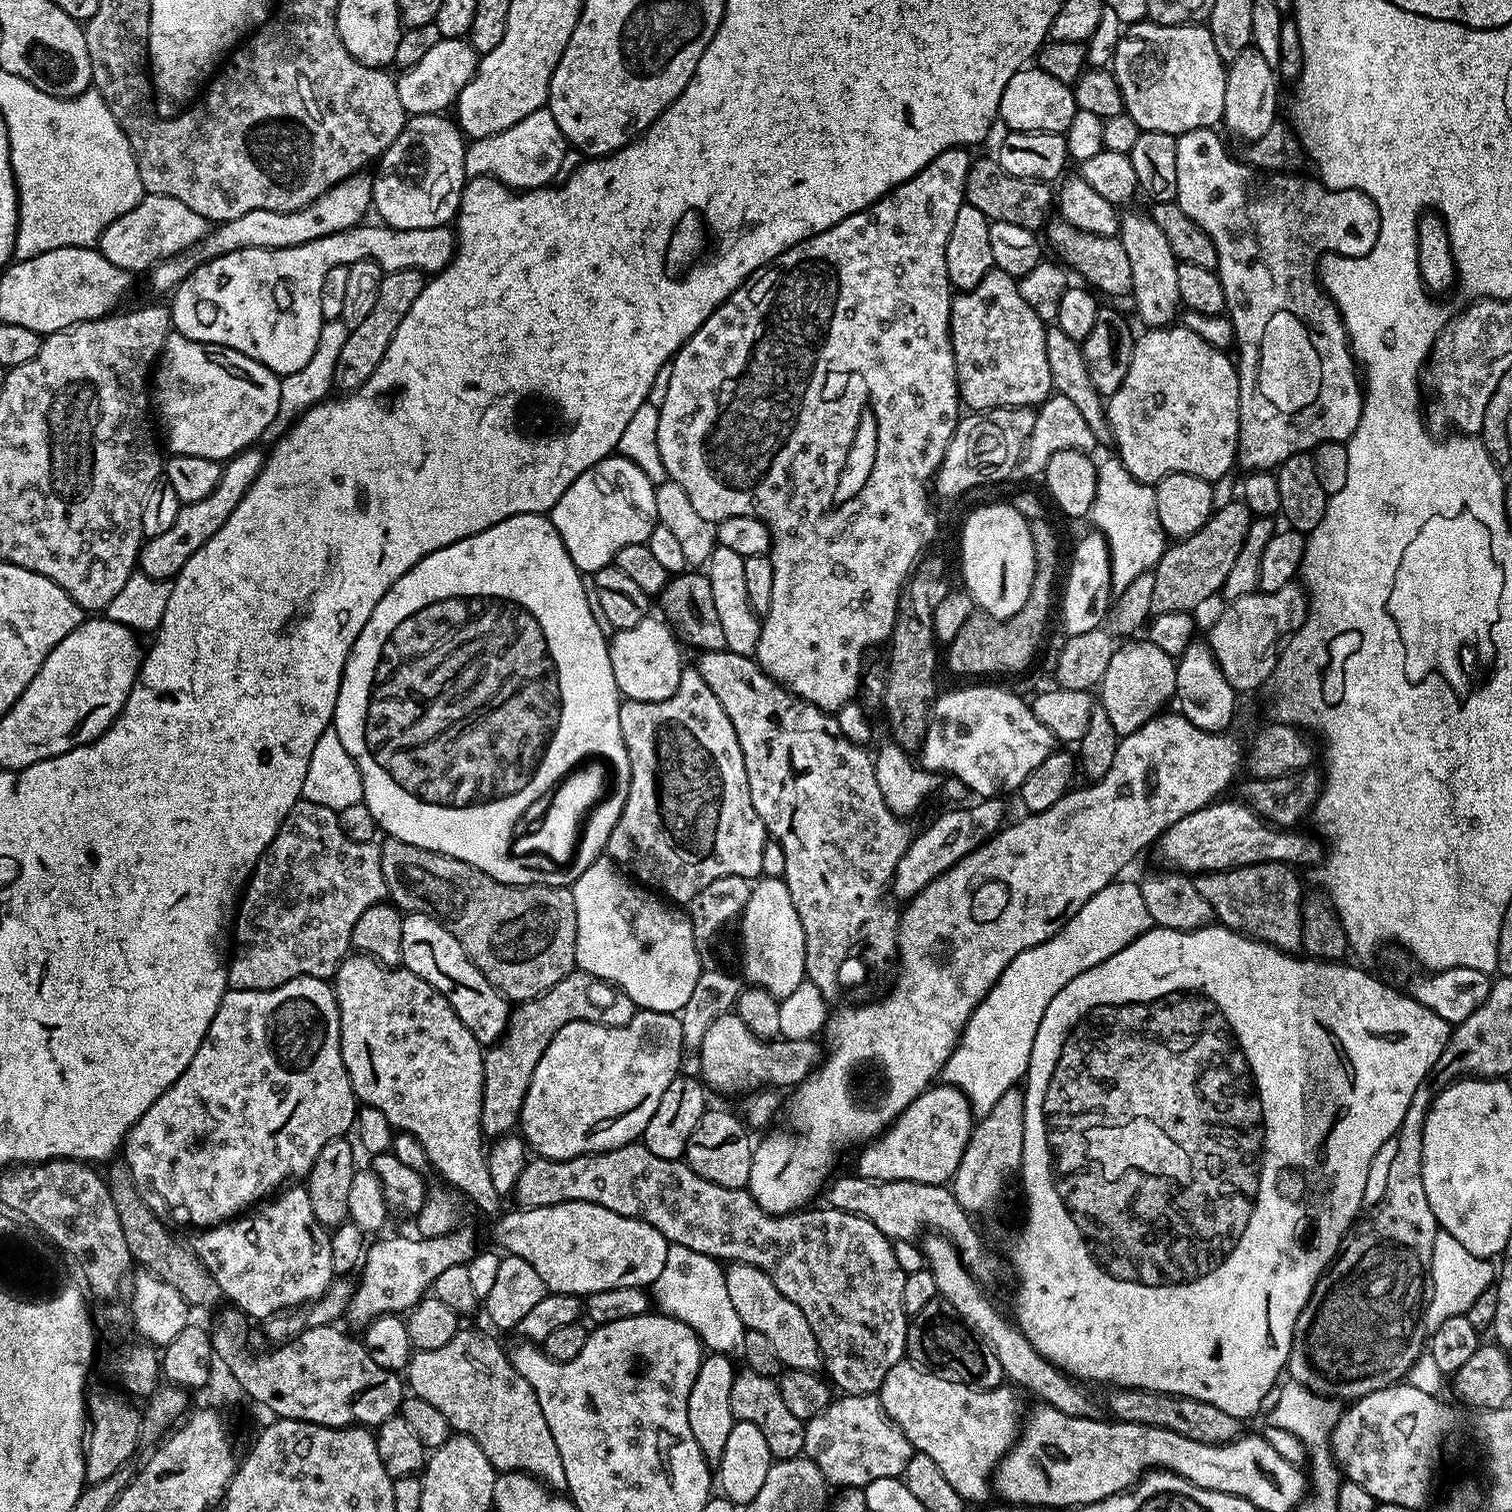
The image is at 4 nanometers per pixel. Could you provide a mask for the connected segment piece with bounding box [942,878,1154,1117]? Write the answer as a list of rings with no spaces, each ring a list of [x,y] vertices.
[[[1117,878],[1102,890],[1098,890],[1098,894],[1094,894],[1094,898],[1090,898],[1090,902],[1086,902],[1086,906],[1082,906],[1082,910],[1078,910],[1078,914],[1074,914],[1074,918],[1070,918],[1070,922],[1066,922],[1066,926],[1062,926],[1062,930],[1054,934],[1054,938],[1030,950],[1022,950],[1022,954],[1018,954],[1018,958],[1014,958],[1014,962],[1010,962],[1010,966],[1002,970],[998,982],[994,982],[994,986],[988,991],[986,998],[982,998],[974,1014],[970,1014],[964,1031],[960,1033],[960,1041],[944,1063],[942,1076],[953,1088],[959,1088],[963,1092],[977,1117],[986,1115],[990,1106],[994,1106],[994,1102],[998,1102],[998,1098],[1002,1098],[1006,1090],[1019,1085],[1025,1079],[1030,1054],[1034,1050],[1034,1034],[1038,1034],[1042,1014],[1046,1006],[1050,1006],[1054,994],[1058,994],[1058,990],[1062,990],[1066,982],[1106,962],[1106,958],[1118,954],[1118,950],[1130,946],[1130,942],[1134,942],[1154,927],[1150,910],[1146,910],[1146,902],[1142,902],[1139,883],[1135,879],[1124,879]]]

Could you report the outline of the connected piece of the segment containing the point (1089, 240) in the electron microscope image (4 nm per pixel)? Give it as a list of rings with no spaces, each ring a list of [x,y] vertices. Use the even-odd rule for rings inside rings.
[[[1061,218],[1049,219],[1046,224],[1047,232],[1048,240],[1052,243],[1053,250],[1061,256],[1059,259],[1073,273],[1076,271],[1085,280],[1081,281],[1089,289],[1095,290],[1100,294],[1105,292],[1108,296],[1127,297],[1131,293],[1132,275],[1130,274],[1130,257],[1127,256],[1126,250],[1122,250],[1122,242],[1119,238],[1083,232],[1074,226],[1070,226],[1070,222],[1066,222]]]

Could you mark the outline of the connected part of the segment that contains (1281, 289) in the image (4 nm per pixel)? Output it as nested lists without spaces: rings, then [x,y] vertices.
[[[1199,128],[1198,130],[1190,130],[1183,132],[1176,137],[1178,142],[1178,194],[1176,195],[1175,204],[1181,208],[1186,214],[1186,218],[1190,218],[1195,224],[1200,226],[1202,230],[1210,236],[1210,242],[1214,242],[1214,250],[1218,250],[1218,262],[1216,263],[1215,273],[1220,277],[1222,282],[1222,294],[1226,294],[1226,316],[1232,321],[1233,332],[1235,334],[1235,347],[1240,347],[1240,360],[1238,356],[1238,371],[1240,374],[1240,401],[1238,402],[1238,414],[1240,415],[1240,447],[1238,449],[1238,464],[1239,467],[1244,467],[1244,470],[1276,470],[1279,469],[1281,462],[1286,458],[1290,458],[1299,452],[1311,453],[1317,449],[1322,443],[1330,443],[1332,441],[1347,442],[1354,434],[1354,430],[1358,426],[1358,422],[1362,418],[1362,410],[1364,409],[1364,389],[1362,387],[1361,377],[1358,375],[1358,365],[1356,358],[1352,354],[1351,347],[1348,343],[1348,332],[1344,329],[1344,323],[1340,317],[1340,312],[1336,308],[1336,303],[1333,302],[1320,286],[1318,279],[1318,269],[1320,266],[1320,257],[1325,254],[1366,254],[1374,246],[1374,242],[1378,242],[1378,230],[1380,229],[1380,215],[1378,214],[1378,206],[1364,192],[1359,192],[1353,188],[1346,190],[1338,190],[1337,188],[1328,188],[1320,183],[1319,179],[1308,176],[1291,176],[1288,172],[1272,172],[1267,176],[1264,172],[1259,172],[1256,168],[1251,168],[1248,164],[1243,164],[1240,160],[1232,160],[1232,156],[1228,153],[1228,148],[1224,145],[1224,140],[1219,136],[1219,131],[1216,128]]]

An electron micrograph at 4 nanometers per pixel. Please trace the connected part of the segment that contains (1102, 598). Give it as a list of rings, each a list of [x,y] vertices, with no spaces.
[[[1090,532],[1089,536],[1082,537],[1076,544],[1076,553],[1073,554],[1072,565],[1068,568],[1068,581],[1064,584],[1064,605],[1060,608],[1060,616],[1064,619],[1065,633],[1068,636],[1086,634],[1086,630],[1101,627],[1114,596],[1108,544],[1100,532]]]

